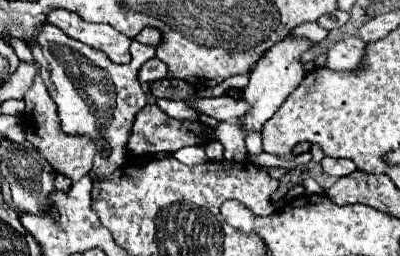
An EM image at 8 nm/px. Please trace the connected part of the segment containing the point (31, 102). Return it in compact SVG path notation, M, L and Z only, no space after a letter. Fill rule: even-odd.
M38 76L34 86L30 88L30 94L24 98L26 102L26 112L24 112L24 130L26 130L26 140L36 146L40 156L52 164L56 174L62 174L74 182L78 182L82 176L86 176L92 168L92 158L94 158L94 144L86 138L74 138L70 134L64 134L60 128L56 104L50 98L42 78Z

